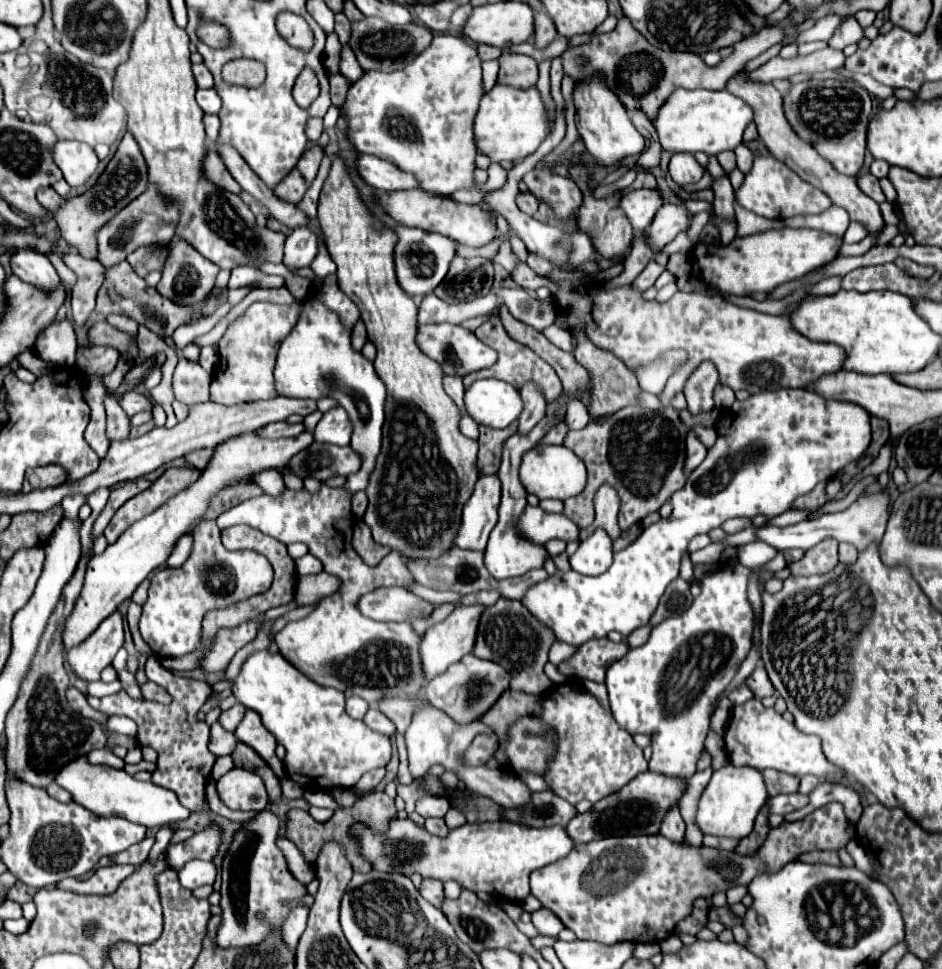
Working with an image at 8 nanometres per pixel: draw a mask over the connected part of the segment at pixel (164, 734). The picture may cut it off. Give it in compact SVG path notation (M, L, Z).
M155 656L148 657L145 664L145 673L149 681L165 687L169 695L173 695L173 703L161 705L155 701L147 699L131 699L127 693L115 693L107 697L87 697L89 705L101 713L107 715L125 715L131 717L137 727L137 741L141 745L151 745L157 753L157 771L153 773L153 783L171 789L183 807L187 807L193 813L207 813L209 803L205 799L205 785L211 775L211 769L215 765L215 755L209 753L207 743L209 743L209 725L197 721L197 711L203 707L203 703L209 699L211 687L203 681L179 677L171 671L167 671Z

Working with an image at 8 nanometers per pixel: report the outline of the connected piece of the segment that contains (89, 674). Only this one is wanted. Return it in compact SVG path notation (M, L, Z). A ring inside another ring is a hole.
M115 611L77 647L69 649L65 659L73 673L85 683L99 681L101 671L111 665L117 649L123 645L121 613Z

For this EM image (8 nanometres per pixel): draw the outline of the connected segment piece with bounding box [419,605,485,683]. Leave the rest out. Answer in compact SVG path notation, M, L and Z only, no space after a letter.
M459 605L453 609L453 613L447 619L431 625L425 631L421 645L419 645L419 655L421 655L421 671L427 683L439 673L443 673L449 665L461 661L467 653L471 653L473 643L475 643L475 633L477 633L477 621L483 609L485 609L483 605L469 605L469 607Z

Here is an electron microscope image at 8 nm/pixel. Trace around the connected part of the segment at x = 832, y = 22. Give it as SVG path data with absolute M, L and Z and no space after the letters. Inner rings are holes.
M827 15L827 17L823 17L823 19L819 19L817 23L815 23L815 27L813 29L809 29L809 31L803 31L799 37L797 37L797 45L803 45L803 43L809 43L809 41L827 41L831 35L833 35L833 31L835 31L835 27L841 23L841 15Z

